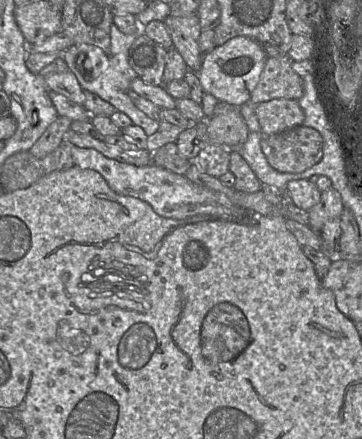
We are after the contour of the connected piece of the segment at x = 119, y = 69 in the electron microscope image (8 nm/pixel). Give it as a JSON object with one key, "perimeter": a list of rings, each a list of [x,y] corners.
{"perimeter":[[[112,24],[110,31],[110,54],[106,54],[95,45],[75,44],[65,50],[62,57],[84,91],[98,95],[101,99],[110,103],[116,111],[127,115],[131,119],[132,125],[141,127],[149,137],[159,129],[160,120],[149,118],[133,104],[129,96],[131,83],[138,77],[129,65],[129,49],[140,35],[144,35],[144,26],[138,26],[136,33],[127,35],[122,33],[115,24]]]}

